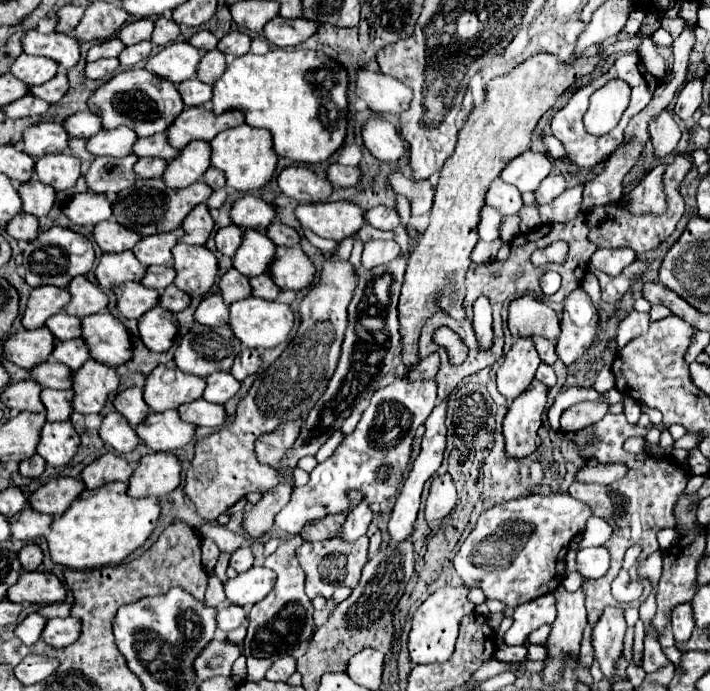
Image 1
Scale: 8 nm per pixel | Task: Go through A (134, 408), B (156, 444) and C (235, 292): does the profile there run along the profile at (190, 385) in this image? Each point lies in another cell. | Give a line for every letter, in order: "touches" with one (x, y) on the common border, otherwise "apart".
A: touches (145, 401)
B: touches (163, 411)
C: apart

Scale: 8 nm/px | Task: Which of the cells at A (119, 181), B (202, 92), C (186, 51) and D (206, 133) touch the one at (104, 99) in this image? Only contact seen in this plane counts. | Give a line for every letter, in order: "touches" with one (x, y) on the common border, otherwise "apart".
A: apart
B: touches (180, 95)
C: touches (159, 76)
D: touches (175, 118)

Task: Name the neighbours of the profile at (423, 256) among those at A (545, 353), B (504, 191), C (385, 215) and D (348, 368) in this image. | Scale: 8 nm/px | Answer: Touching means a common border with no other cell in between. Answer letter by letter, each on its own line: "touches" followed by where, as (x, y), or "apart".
A: apart
B: touches (487, 189)
C: apart
D: touches (400, 295)

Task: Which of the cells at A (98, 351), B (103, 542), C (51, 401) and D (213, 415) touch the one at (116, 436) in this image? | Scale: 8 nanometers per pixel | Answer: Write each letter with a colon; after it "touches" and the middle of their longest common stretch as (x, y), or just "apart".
A: apart
B: apart
C: apart
D: apart

